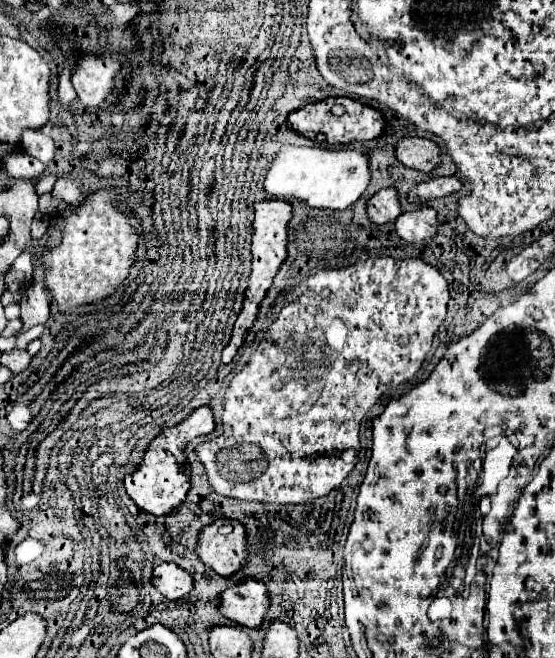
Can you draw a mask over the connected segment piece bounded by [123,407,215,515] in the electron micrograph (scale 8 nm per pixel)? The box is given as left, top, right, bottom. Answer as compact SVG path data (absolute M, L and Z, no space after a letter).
M199 407L185 421L181 421L175 427L163 429L151 441L151 445L143 453L143 461L139 463L139 467L133 473L125 475L125 479L123 479L127 495L137 503L137 507L141 507L143 511L147 511L151 515L167 515L181 505L181 501L187 493L187 479L179 471L179 463L183 459L183 447L193 437L203 435L203 433L211 433L213 427L215 427L215 421L213 421L211 409L209 407Z

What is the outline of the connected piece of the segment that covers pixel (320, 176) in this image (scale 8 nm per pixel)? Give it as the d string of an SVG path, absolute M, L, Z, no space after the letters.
M283 145L265 177L265 191L279 199L297 199L319 209L347 209L369 185L369 159L359 151L329 151L319 147Z

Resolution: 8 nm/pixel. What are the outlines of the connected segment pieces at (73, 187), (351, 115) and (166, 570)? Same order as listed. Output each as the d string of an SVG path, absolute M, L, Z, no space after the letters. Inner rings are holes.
M63 177L63 179L57 179L53 191L51 191L51 197L53 199L59 199L59 201L67 201L67 203L75 203L75 201L81 201L81 187L75 179L71 177Z
M327 97L317 103L309 103L301 109L295 109L287 115L287 127L291 127L295 133L313 139L313 141L329 141L331 145L337 143L351 143L351 141L367 141L375 139L383 133L385 129L385 119L381 117L379 111L371 109L369 105L363 105L359 101L347 99L347 97ZM333 105L341 105L345 109L343 115L335 115L331 109Z
M159 563L153 569L151 583L167 597L167 599L181 599L191 591L191 575L175 563Z

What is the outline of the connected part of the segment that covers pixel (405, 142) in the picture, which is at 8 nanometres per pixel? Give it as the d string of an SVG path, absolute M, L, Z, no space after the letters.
M403 137L395 145L395 157L405 167L429 173L439 163L439 147L425 137Z

